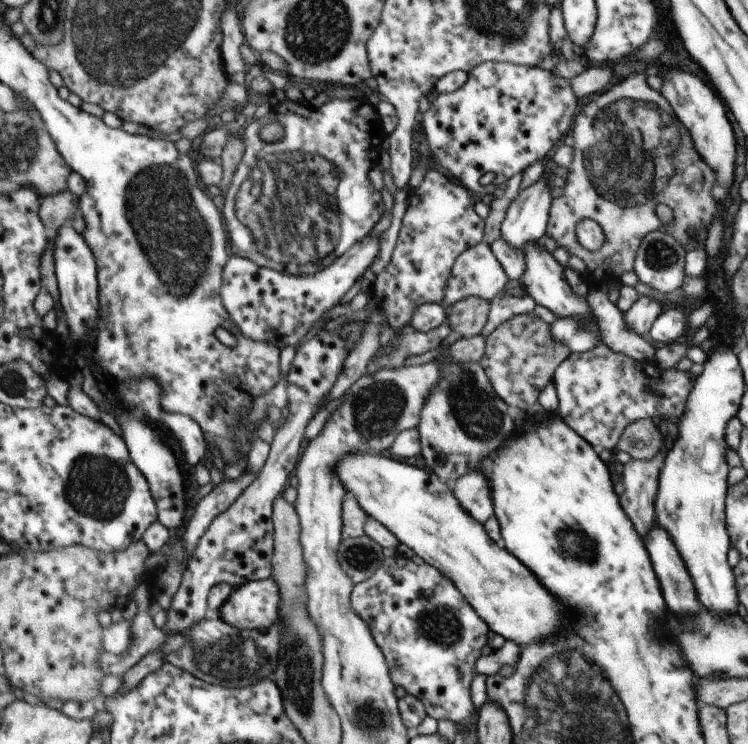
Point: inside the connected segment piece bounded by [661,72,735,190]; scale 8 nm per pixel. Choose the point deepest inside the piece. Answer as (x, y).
(702, 115)

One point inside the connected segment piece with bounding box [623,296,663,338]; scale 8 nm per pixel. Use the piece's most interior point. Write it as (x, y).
(644, 312)

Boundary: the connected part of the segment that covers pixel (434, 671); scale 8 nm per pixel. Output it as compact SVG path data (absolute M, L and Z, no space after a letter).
M399 554L385 558L379 570L365 582L355 584L351 592L351 610L367 624L375 644L385 656L391 680L401 686L407 696L415 696L427 708L427 716L435 720L451 720L453 724L465 724L479 720L477 708L469 700L469 682L477 672L477 660L481 648L487 644L487 624L465 600L459 588L433 566L413 564Z

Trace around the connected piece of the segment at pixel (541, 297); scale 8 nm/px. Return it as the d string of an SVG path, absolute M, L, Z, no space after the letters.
M529 242L529 244L525 244L521 250L523 250L523 258L525 258L525 272L523 272L523 276L519 278L519 284L523 286L525 296L531 296L531 298L535 300L537 306L545 306L545 308L549 308L549 310L557 316L557 320L567 320L567 318L591 320L593 314L591 314L591 306L589 306L587 298L579 298L579 294L575 294L575 290L571 290L569 282L565 282L565 278L563 278L563 274L561 274L561 270L565 270L565 268L559 266L559 262L551 256L551 252L539 248L537 242Z

